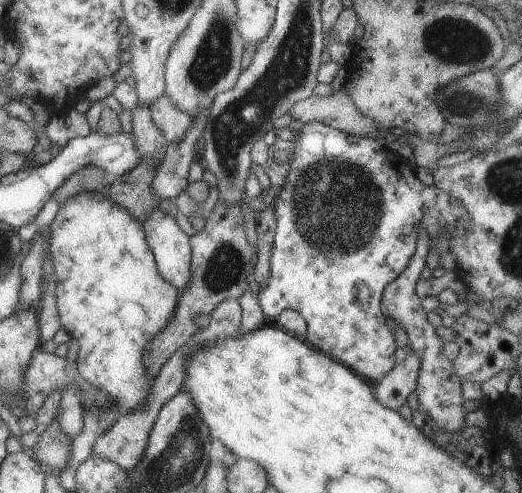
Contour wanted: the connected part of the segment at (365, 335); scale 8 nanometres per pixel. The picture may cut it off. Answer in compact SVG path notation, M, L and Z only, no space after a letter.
M304 122L303 128L297 131L297 137L294 139L293 145L294 145L293 159L291 160L290 163L287 179L282 183L281 191L279 191L279 194L275 196L273 202L273 206L275 208L277 216L276 232L274 237L272 254L270 257L271 275L269 276L267 283L262 288L260 288L258 294L258 300L259 303L261 304L261 309L263 310L264 315L267 315L267 317L271 317L271 319L274 319L274 321L283 310L292 309L298 311L307 320L308 332L306 333L305 340L309 344L311 344L314 348L317 348L319 351L322 351L324 354L327 354L331 358L334 358L335 360L344 363L347 367L350 367L356 374L359 374L361 377L374 384L375 382L379 381L386 373L389 373L389 371L391 371L397 365L397 363L395 362L395 356L393 355L393 353L395 353L395 350L397 349L397 345L395 344L395 338L393 338L393 334L391 333L389 327L387 326L386 315L382 312L381 309L380 301L382 298L383 290L394 279L397 279L397 277L399 277L403 273L403 270L406 270L407 267L409 267L409 264L411 263L411 258L415 255L415 252L417 251L417 242L418 239L420 238L419 237L420 232L425 231L428 234L429 251L435 251L435 253L441 255L442 253L450 251L450 243L449 243L450 238L457 238L458 236L463 236L464 232L467 232L468 228L472 227L472 219L470 218L470 215L465 211L464 205L457 202L455 198L452 198L451 194L448 194L446 191L441 190L440 187L437 187L435 185L427 186L423 184L419 180L419 178L415 176L415 169L413 168L413 165L409 162L409 160L405 159L404 157L398 155L391 149L386 147L383 141L372 140L371 138L362 138L356 135L351 135L345 133L344 131L335 129L334 127L331 127L326 123Z

